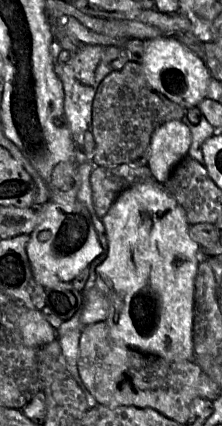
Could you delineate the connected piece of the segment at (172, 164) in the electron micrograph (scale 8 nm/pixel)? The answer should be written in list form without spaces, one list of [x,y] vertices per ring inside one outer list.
[[[172,120],[159,126],[153,133],[147,167],[154,180],[166,184],[173,170],[184,159],[191,146],[188,126],[180,120]]]

